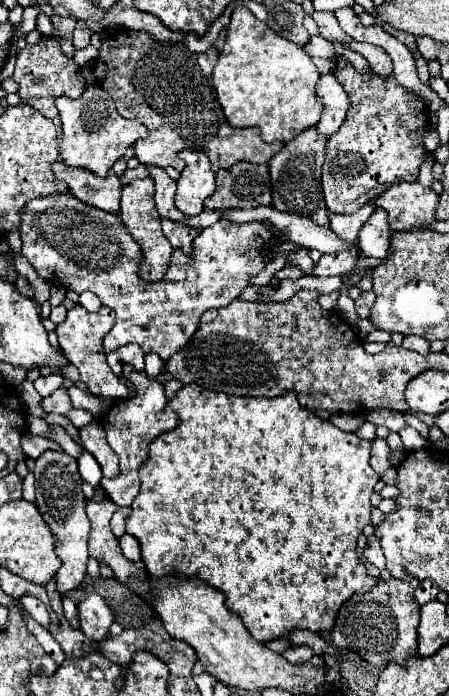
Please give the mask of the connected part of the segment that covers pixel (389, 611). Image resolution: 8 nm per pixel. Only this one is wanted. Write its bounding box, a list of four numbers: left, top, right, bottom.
[332,579,420,667]

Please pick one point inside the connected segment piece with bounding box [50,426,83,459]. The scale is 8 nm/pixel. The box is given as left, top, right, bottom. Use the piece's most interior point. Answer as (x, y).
(69, 446)

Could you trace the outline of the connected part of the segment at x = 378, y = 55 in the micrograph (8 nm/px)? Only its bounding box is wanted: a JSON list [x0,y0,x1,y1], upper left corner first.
[342,40,393,77]

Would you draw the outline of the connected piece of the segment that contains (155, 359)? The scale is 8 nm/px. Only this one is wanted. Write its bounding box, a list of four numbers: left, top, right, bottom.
[146,355,164,379]

